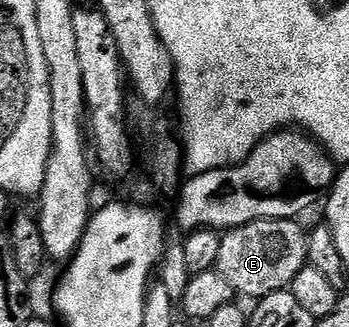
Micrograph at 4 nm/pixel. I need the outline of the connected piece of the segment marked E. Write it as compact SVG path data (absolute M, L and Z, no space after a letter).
M259 218L257 222L227 231L220 240L215 270L232 285L237 295L245 294L251 300L270 296L270 292L289 289L294 276L298 276L298 272L308 265L308 235L300 224L291 218Z

